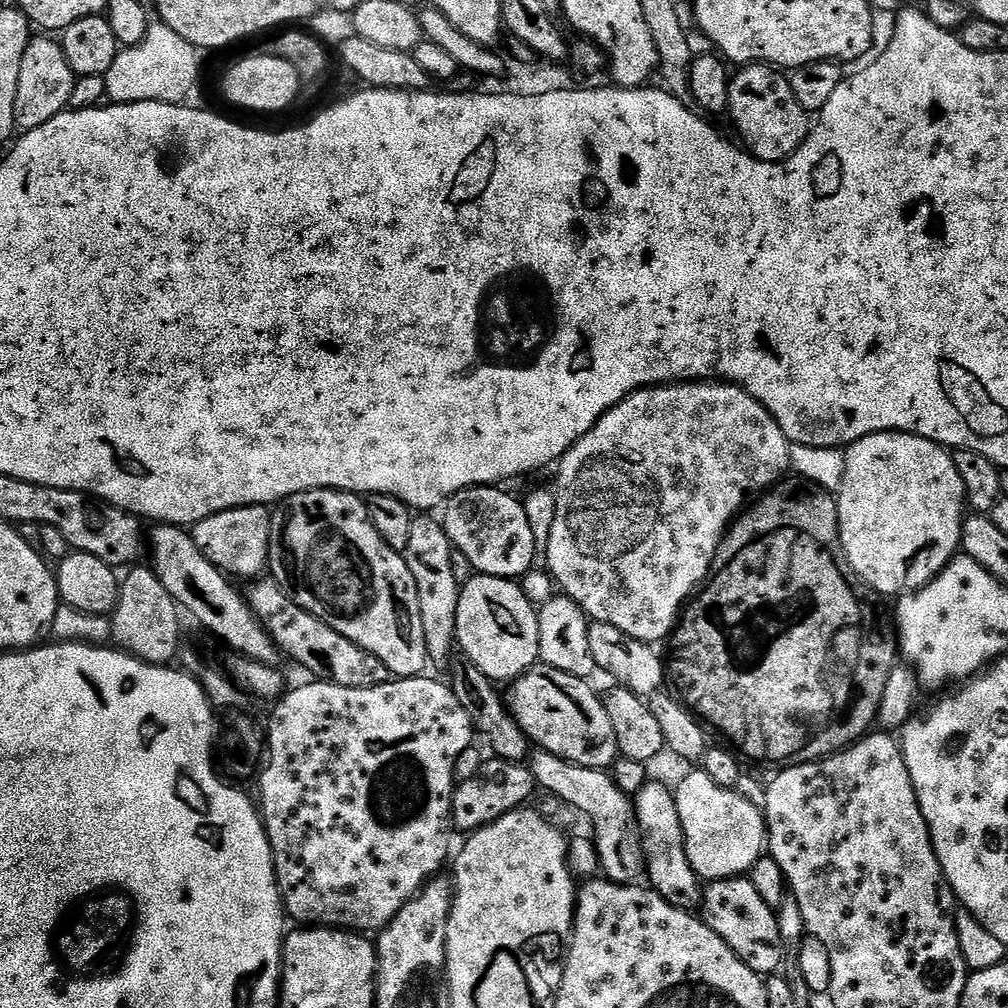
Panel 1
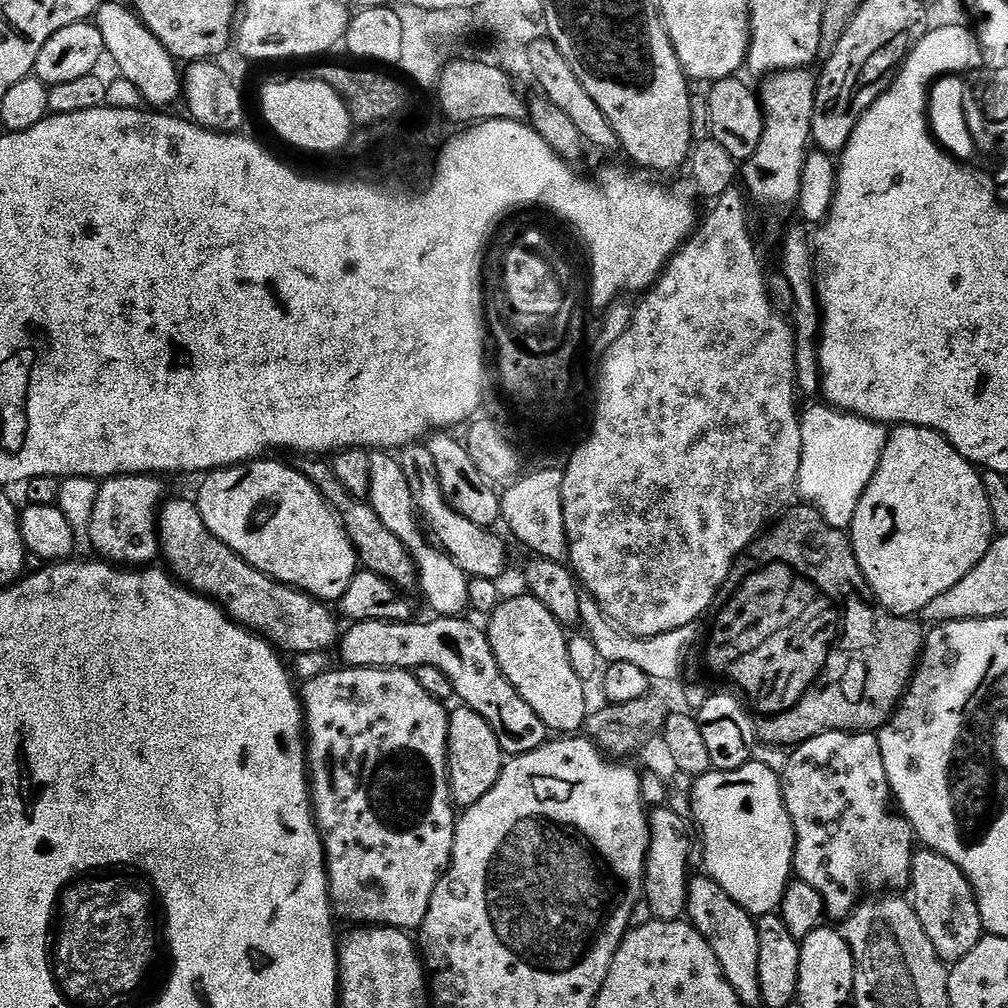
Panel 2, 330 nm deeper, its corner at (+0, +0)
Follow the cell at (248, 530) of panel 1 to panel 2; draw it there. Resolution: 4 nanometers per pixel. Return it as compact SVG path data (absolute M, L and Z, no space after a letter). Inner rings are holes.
M273 458L249 460L232 468L217 468L203 477L200 493L194 496L196 509L206 522L206 530L214 534L234 554L238 554L254 570L300 588L314 598L325 602L339 602L350 590L350 582L358 575L356 548L335 509L324 500L322 494L291 463L283 464Z

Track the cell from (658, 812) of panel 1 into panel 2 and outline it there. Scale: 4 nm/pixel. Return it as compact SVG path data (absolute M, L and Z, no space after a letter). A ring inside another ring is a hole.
M707 874L693 875L689 879L686 916L714 950L724 977L730 982L741 1005L759 1005L764 999L764 991L760 989L758 978L758 930L754 917L738 906L738 902L734 902L734 898L730 898L730 894L726 894L726 890L722 890L722 886Z

